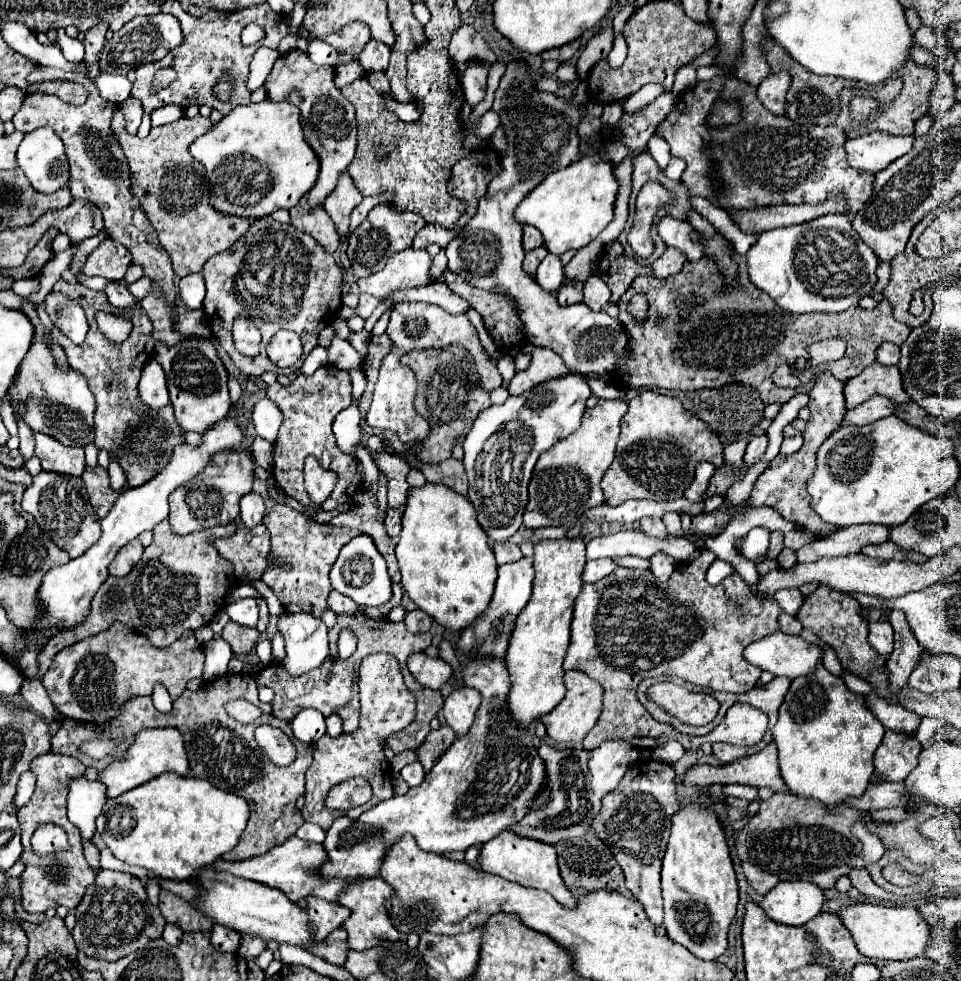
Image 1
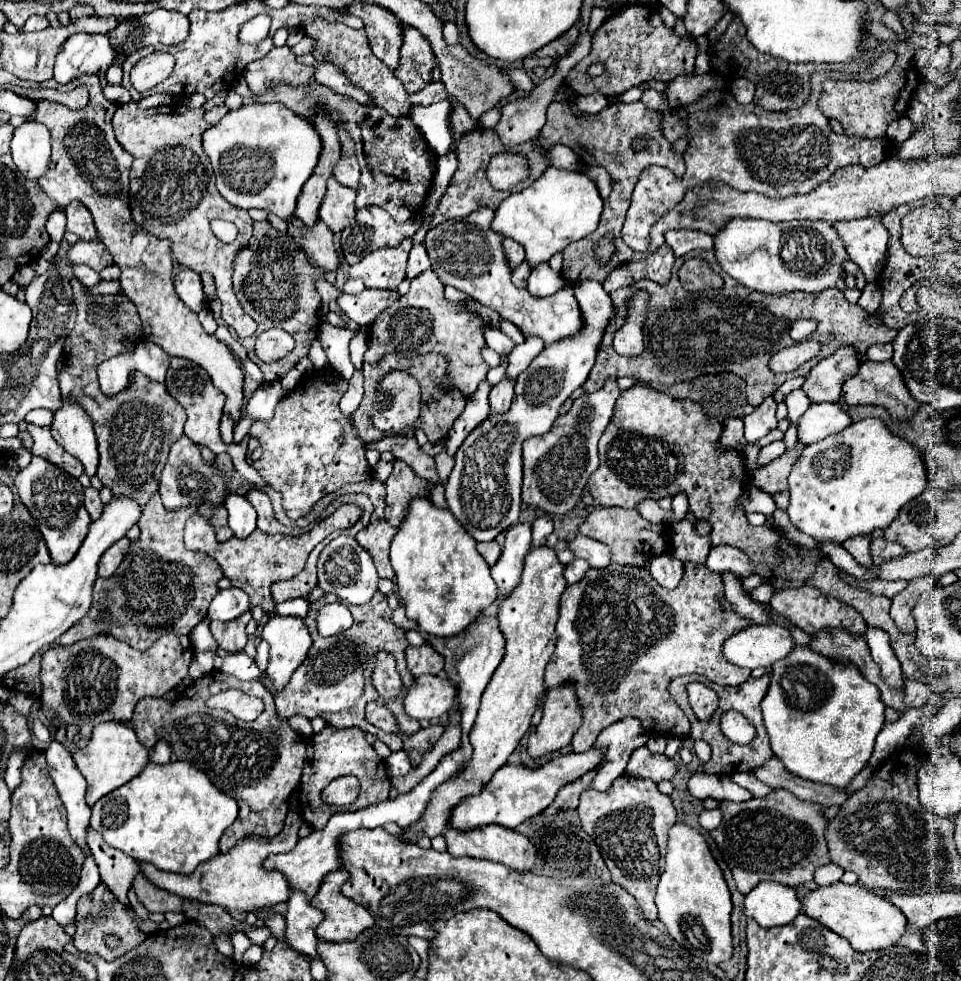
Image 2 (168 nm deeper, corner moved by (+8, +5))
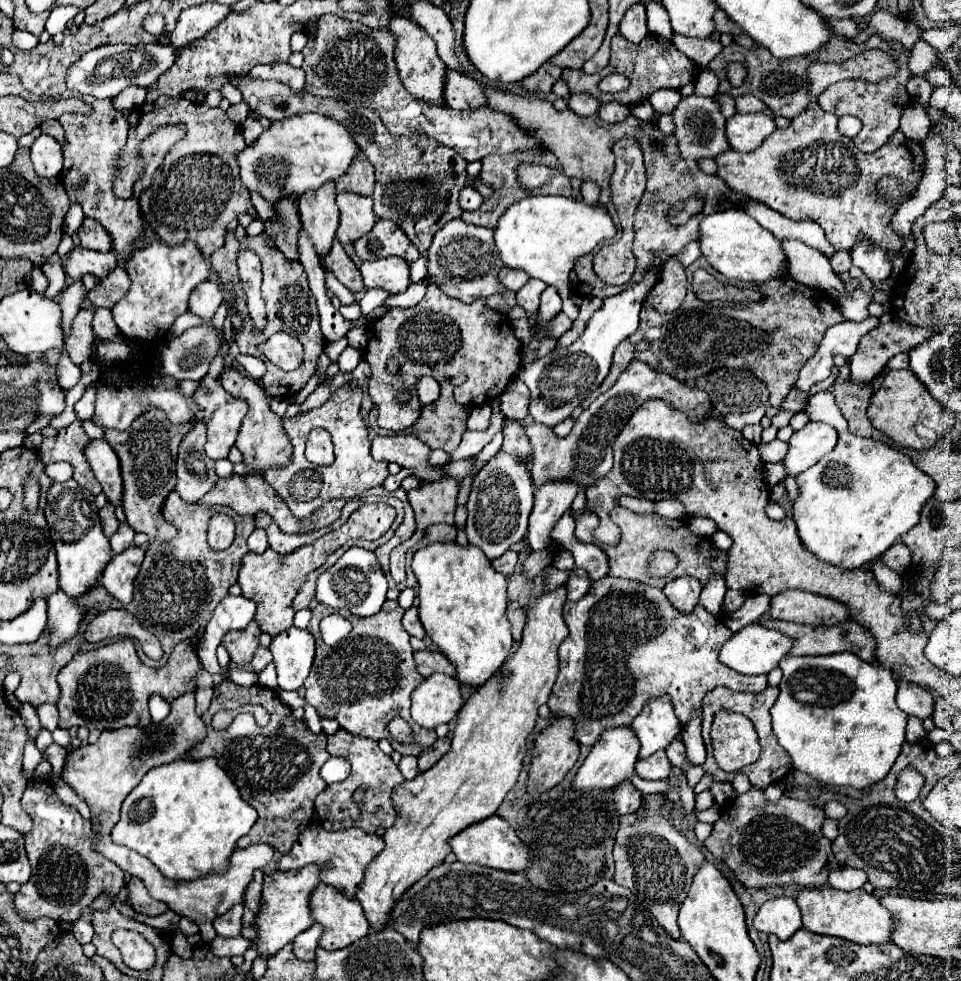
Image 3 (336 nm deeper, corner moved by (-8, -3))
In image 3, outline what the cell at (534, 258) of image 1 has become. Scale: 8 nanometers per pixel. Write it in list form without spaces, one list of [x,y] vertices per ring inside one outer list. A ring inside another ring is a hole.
[[[528,280],[526,286],[516,294],[516,302],[518,306],[522,306],[526,310],[526,314],[534,314],[538,310],[540,304],[540,294],[544,292],[546,284],[540,280]]]

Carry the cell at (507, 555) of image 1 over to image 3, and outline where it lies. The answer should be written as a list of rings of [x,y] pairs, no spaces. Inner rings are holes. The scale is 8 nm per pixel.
[[[508,550],[508,554],[502,554],[500,558],[496,558],[496,562],[492,562],[492,568],[504,576],[510,576],[514,572],[514,566],[518,564],[518,554]]]

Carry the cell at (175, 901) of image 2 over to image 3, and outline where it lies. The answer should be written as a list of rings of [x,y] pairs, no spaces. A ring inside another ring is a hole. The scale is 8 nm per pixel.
[[[138,878],[128,880],[128,904],[136,912],[146,916],[158,916],[168,910],[168,906],[164,906],[162,902],[156,902],[154,898],[150,898],[150,894],[144,890],[144,884]]]

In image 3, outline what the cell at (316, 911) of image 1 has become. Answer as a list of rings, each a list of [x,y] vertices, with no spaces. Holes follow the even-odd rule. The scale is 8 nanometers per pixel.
[[[312,924],[308,930],[300,932],[292,940],[292,952],[294,952],[294,956],[298,960],[314,960],[316,958],[316,948],[318,948],[320,932],[322,932],[322,926],[320,924]]]

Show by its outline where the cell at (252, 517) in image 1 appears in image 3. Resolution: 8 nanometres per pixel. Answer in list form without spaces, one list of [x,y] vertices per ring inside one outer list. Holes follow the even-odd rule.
[[[256,528],[256,530],[250,534],[250,538],[248,538],[248,550],[250,550],[250,552],[256,552],[256,554],[262,554],[266,548],[268,548],[266,532],[260,530],[260,528]]]

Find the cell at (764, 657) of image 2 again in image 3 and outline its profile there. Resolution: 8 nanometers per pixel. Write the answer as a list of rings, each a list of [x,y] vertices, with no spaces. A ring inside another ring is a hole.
[[[750,624],[722,646],[718,660],[740,674],[768,674],[792,648],[792,638],[778,630]]]

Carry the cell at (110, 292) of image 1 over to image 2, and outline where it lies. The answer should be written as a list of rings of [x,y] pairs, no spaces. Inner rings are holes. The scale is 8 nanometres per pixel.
[[[74,266],[74,274],[76,278],[80,278],[80,282],[86,286],[86,288],[94,288],[102,278],[98,272],[94,272],[92,268],[88,266]]]

